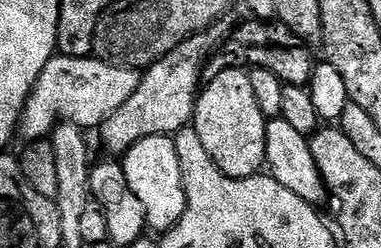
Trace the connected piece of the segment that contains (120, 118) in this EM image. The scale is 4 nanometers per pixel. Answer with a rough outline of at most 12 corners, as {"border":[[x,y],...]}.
{"border":[[220,19],[142,70],[100,125],[108,154],[192,124],[199,73],[230,37]]}

